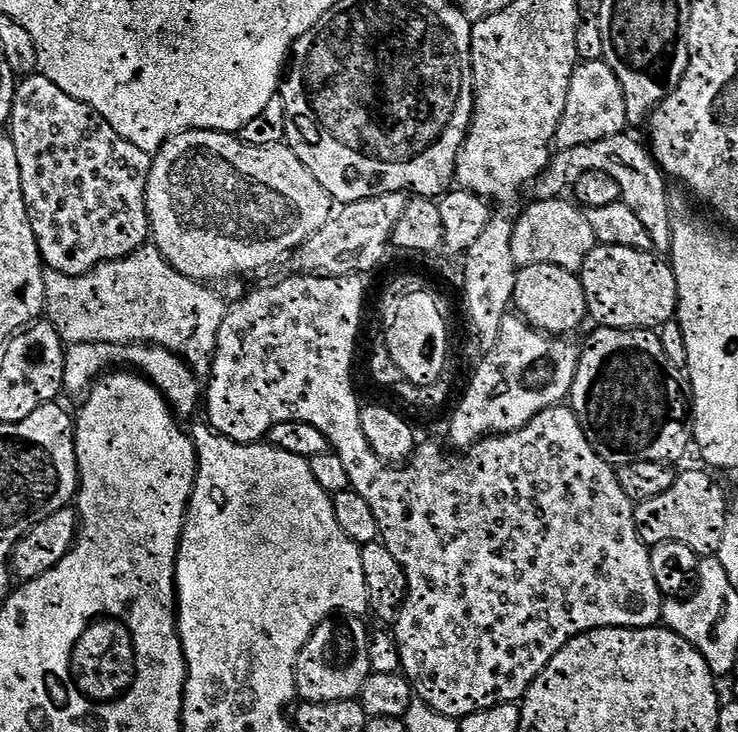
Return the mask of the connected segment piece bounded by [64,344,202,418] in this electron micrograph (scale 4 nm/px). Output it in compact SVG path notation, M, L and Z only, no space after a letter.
M69 344L64 362L64 392L67 395L83 397L105 373L123 366L148 380L164 396L177 417L194 415L196 407L202 404L202 384L192 367L181 356L151 344Z

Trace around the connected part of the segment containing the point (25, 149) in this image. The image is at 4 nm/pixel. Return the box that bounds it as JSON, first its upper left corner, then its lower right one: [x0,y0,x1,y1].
[10,74,153,276]

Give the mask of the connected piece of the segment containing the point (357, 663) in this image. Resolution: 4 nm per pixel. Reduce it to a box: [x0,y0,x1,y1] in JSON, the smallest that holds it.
[296,618,372,704]

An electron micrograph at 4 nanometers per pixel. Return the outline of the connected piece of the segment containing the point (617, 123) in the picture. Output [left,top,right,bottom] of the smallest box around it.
[555,60,628,150]

